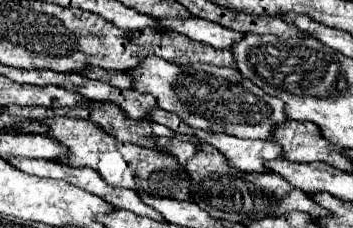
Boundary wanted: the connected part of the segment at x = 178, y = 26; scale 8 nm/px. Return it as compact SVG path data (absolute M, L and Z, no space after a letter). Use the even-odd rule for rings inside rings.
M161 19L159 21L165 29L177 31L181 35L187 35L193 41L207 43L215 49L231 49L237 41L241 41L245 35L239 31L229 31L227 27L221 27L217 23L209 23L205 19Z

